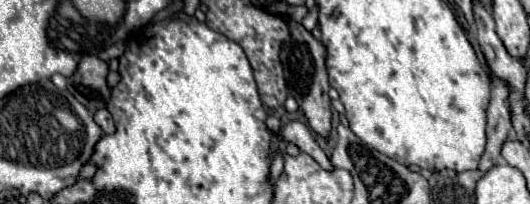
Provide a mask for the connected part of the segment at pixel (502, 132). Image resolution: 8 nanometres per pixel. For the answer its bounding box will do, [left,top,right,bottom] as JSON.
[477,75,511,173]

